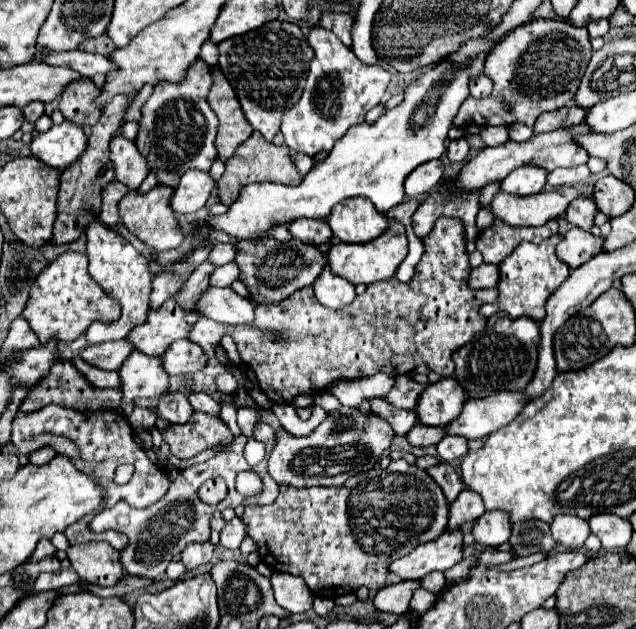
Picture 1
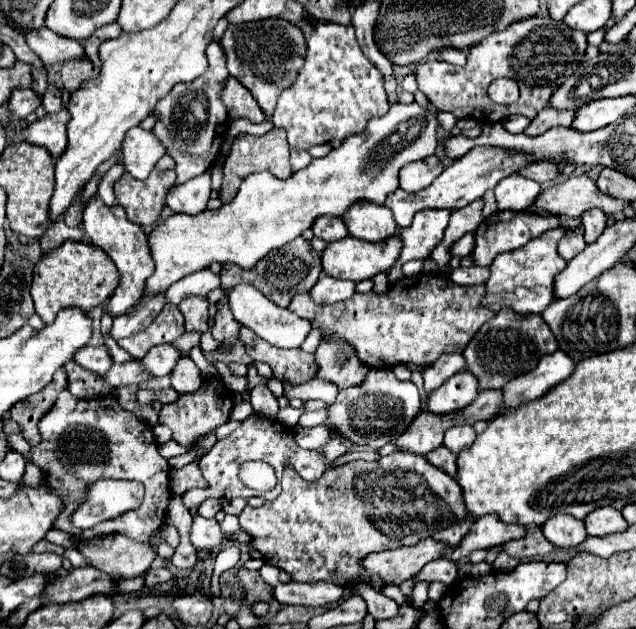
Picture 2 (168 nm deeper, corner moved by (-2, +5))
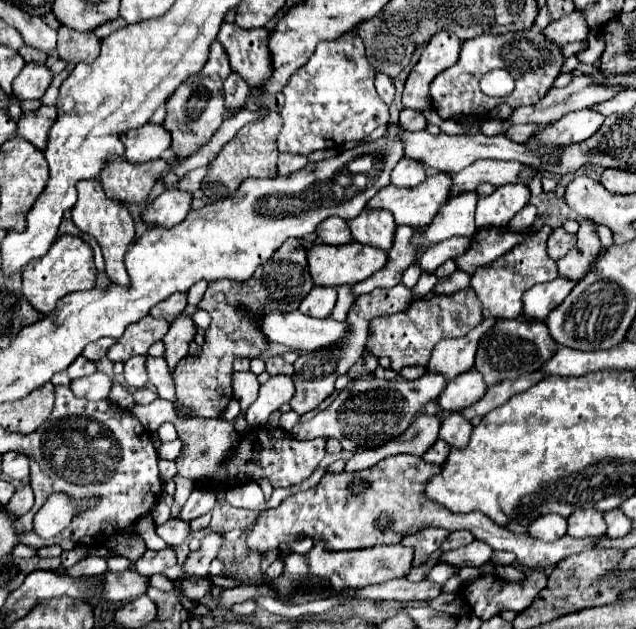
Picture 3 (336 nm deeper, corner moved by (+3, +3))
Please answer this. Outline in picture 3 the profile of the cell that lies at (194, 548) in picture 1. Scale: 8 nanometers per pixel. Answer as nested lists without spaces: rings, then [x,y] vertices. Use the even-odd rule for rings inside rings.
[[[171,548],[167,550],[161,550],[161,552],[153,552],[153,550],[147,550],[147,554],[143,554],[143,558],[139,558],[139,562],[133,562],[135,570],[139,574],[145,574],[145,576],[153,576],[153,574],[161,574],[165,568],[177,564],[177,558],[175,558],[175,552]],[[161,554],[161,558],[159,558]],[[165,556],[173,556],[173,562],[167,560]]]

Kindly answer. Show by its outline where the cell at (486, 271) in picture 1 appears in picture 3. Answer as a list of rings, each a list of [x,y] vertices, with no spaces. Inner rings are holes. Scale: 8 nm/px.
[[[455,270],[451,276],[445,276],[441,278],[435,286],[433,286],[433,294],[435,296],[443,296],[443,294],[455,294],[463,288],[467,288],[471,282],[471,276],[467,272],[461,272],[461,270]]]

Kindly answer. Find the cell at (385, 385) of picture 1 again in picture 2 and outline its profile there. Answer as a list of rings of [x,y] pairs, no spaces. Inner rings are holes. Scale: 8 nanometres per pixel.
[[[316,376],[312,380],[304,382],[304,384],[298,384],[298,386],[292,386],[292,384],[284,382],[284,390],[286,390],[286,398],[322,400],[322,402],[326,402],[326,406],[330,406],[336,400],[340,388],[336,388],[336,384],[332,384],[330,380],[320,380]]]

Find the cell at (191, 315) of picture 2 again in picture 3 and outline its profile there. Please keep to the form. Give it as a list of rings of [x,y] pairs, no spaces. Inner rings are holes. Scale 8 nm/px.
[[[179,316],[171,322],[171,328],[169,332],[163,336],[163,344],[165,344],[165,362],[169,366],[169,372],[175,370],[175,366],[179,364],[181,358],[187,356],[187,348],[189,348],[189,342],[193,340],[195,336],[195,324],[189,316]]]

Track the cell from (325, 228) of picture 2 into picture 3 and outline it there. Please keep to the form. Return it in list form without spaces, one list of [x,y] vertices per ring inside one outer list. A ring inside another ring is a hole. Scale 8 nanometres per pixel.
[[[335,216],[323,220],[323,222],[317,226],[315,232],[317,232],[317,236],[319,236],[319,242],[323,242],[323,244],[335,244],[335,246],[339,246],[339,244],[347,244],[347,242],[353,240],[347,220],[335,218]]]

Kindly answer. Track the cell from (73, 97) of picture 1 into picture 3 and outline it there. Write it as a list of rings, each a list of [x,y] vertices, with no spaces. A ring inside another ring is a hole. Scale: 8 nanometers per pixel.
[[[59,26],[59,38],[57,38],[57,52],[59,58],[65,62],[77,64],[77,62],[93,62],[99,56],[101,38],[97,38],[93,32],[77,32],[65,26]]]

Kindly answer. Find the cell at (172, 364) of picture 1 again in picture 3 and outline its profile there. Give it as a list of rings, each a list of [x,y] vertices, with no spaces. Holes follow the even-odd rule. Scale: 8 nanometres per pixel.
[[[135,356],[125,362],[125,382],[131,388],[145,388],[147,386],[147,374],[145,374],[145,356]]]

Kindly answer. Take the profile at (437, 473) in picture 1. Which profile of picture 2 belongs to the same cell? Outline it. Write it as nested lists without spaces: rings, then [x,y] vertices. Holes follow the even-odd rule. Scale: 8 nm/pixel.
[[[440,446],[440,448],[432,450],[432,452],[428,452],[426,460],[428,460],[430,464],[434,464],[436,468],[444,470],[448,476],[456,478],[456,472],[458,472],[458,466],[456,466],[456,456],[454,456],[448,448]]]

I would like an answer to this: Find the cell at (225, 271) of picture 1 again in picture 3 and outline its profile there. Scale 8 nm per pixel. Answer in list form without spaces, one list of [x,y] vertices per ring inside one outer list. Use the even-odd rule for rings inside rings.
[[[173,294],[171,298],[167,298],[167,302],[159,302],[159,306],[153,306],[151,308],[151,316],[153,318],[167,318],[169,322],[173,318],[177,318],[183,308],[187,306],[187,294]]]

